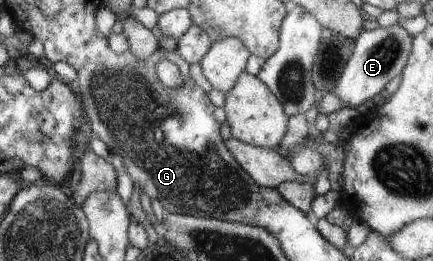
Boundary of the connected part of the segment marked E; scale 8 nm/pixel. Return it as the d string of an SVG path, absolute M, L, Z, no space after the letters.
M399 24L392 27L377 27L373 31L362 31L355 41L355 51L339 81L336 82L333 90L343 101L348 103L348 108L355 108L365 101L375 97L385 89L385 85L397 77L403 70L407 57L411 53L411 35L400 27Z

